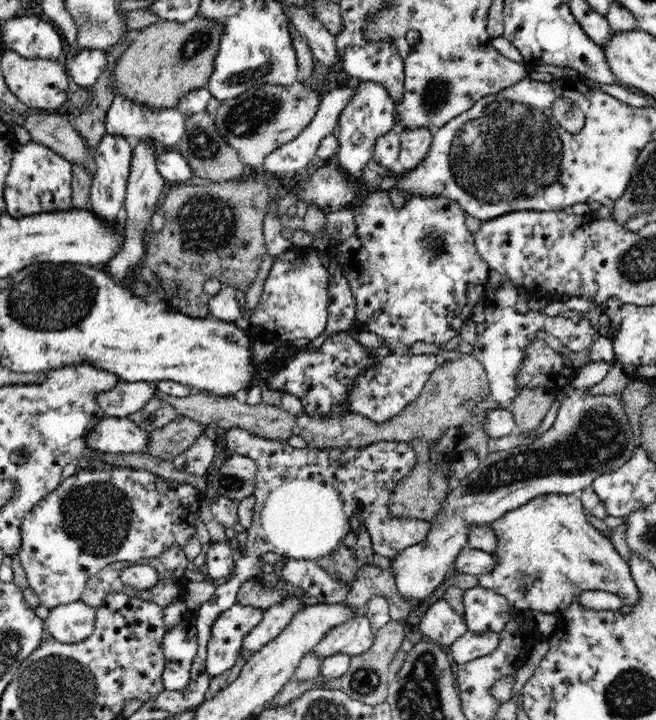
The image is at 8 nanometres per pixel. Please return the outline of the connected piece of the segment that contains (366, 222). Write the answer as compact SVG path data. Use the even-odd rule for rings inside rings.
M371 191L370 194L353 210L353 217L355 222L355 229L352 234L345 240L332 245L332 254L338 254L338 263L340 263L340 271L344 273L344 277L350 282L350 289L356 303L356 327L353 327L351 333L355 331L364 330L365 332L374 332L380 336L385 346L390 349L390 352L403 354L412 348L416 342L426 342L426 344L435 344L442 348L454 336L460 334L462 325L471 319L474 310L482 306L482 296L487 285L489 271L488 264L480 257L475 246L474 235L466 229L466 222L464 221L464 209L460 207L460 203L446 197L420 197L420 195L412 195L401 208L395 208L390 201L388 192Z

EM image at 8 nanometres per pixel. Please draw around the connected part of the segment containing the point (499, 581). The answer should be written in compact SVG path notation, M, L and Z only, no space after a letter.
M554 493L536 496L518 508L506 512L491 525L496 533L497 549L491 553L495 564L492 572L477 576L484 588L507 598L515 611L540 610L559 615L567 609L582 591L606 591L618 595L622 604L637 605L639 590L628 561L612 545L610 537L602 535L588 520L579 495Z

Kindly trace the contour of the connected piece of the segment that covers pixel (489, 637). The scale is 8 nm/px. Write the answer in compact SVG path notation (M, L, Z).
M467 630L447 648L447 651L456 664L465 665L471 660L490 654L498 646L500 639L499 633L496 632Z

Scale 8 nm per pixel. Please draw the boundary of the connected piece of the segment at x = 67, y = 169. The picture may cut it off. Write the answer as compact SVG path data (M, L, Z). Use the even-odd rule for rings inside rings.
M32 140L19 146L11 160L3 195L6 213L12 218L24 218L42 212L58 212L72 208L73 163L56 154L51 148Z

